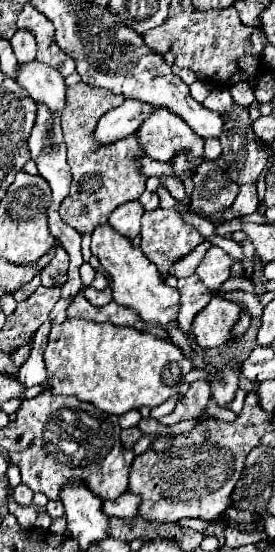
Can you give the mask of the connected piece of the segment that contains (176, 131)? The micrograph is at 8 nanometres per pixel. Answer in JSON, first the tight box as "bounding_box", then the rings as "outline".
{"bounding_box":[136,108,204,162],"outline":[[[166,108],[150,112],[148,120],[142,122],[142,128],[136,130],[136,136],[142,142],[142,150],[154,160],[170,162],[174,154],[184,148],[192,152],[190,158],[204,160],[204,140],[200,136],[194,136],[194,132],[182,122],[182,118],[174,116]]]}

